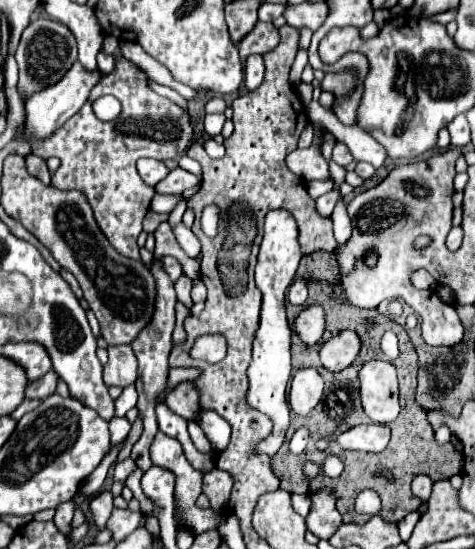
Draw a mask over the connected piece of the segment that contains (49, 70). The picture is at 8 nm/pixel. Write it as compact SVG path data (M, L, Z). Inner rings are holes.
M36 19L22 33L16 61L20 71L18 93L24 101L28 101L30 95L42 91L42 87L58 83L58 79L62 79L62 75L72 67L72 63L76 61L76 39L66 25L62 27L62 23L52 19Z

